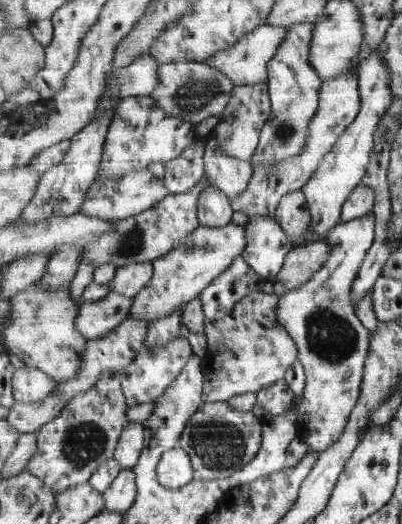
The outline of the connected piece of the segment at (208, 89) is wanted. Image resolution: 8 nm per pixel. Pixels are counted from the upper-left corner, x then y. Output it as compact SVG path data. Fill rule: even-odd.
M178 62L162 64L159 69L161 85L152 97L175 118L200 123L212 116L221 116L233 98L235 83L225 73L206 62Z

